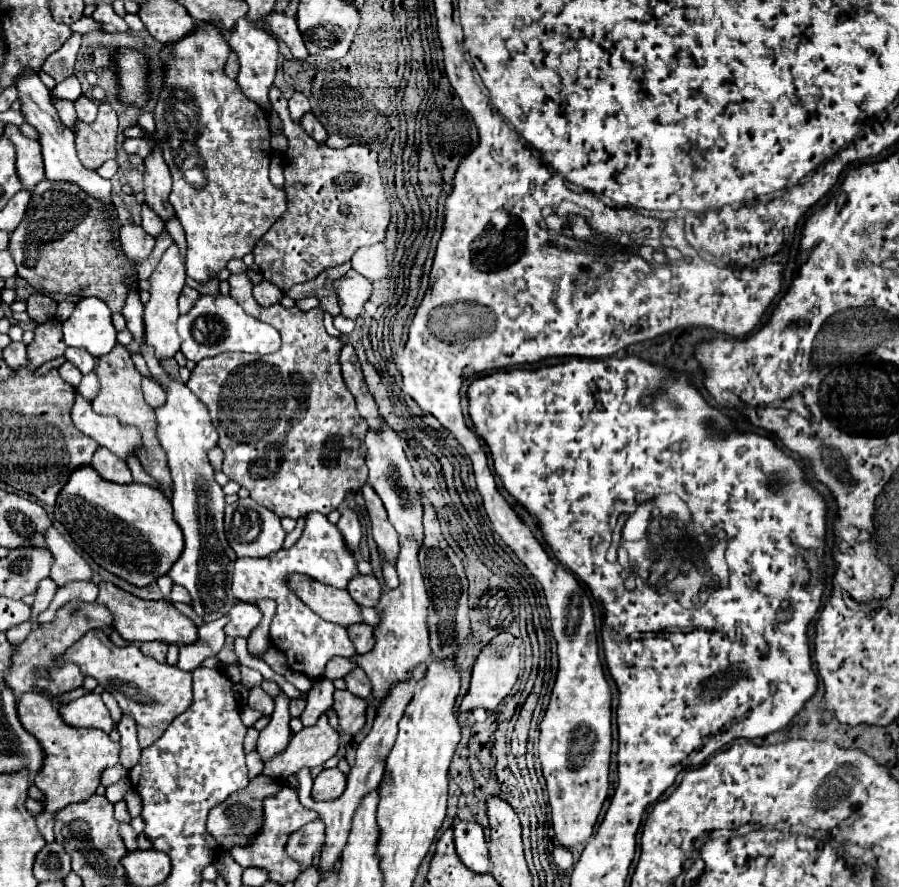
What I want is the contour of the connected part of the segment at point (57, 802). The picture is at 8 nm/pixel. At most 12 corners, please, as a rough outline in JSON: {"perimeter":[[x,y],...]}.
{"perimeter":[[41,694],[19,720],[45,760],[45,812],[89,800],[119,762],[119,744],[64,724]]}

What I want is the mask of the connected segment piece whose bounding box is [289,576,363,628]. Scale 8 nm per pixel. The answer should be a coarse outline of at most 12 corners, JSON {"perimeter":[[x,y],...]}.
{"perimeter":[[293,576],[289,584],[323,620],[363,622],[347,590]]}

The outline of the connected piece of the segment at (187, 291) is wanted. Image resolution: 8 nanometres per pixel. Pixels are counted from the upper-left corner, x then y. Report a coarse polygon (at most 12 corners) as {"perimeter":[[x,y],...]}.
{"perimeter":[[185,286],[179,296],[179,310],[185,314],[197,302],[199,292]]}

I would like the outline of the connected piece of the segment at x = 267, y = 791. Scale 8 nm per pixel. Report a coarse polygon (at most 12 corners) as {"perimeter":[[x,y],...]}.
{"perimeter":[[257,776],[209,812],[209,834],[223,850],[261,828],[261,800],[277,780]]}

